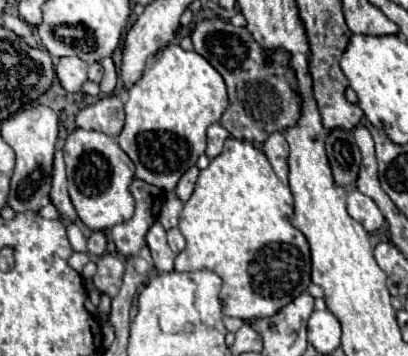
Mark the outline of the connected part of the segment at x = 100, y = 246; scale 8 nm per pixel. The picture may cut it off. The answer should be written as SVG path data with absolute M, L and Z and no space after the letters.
M93 232L91 236L89 236L89 240L87 240L87 250L89 250L89 254L95 258L95 256L101 256L101 254L105 254L105 236L103 236L103 232Z

